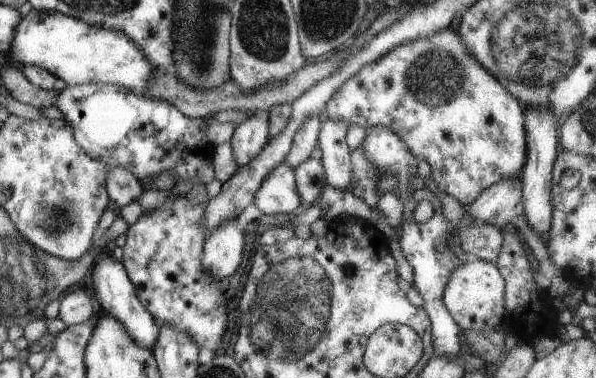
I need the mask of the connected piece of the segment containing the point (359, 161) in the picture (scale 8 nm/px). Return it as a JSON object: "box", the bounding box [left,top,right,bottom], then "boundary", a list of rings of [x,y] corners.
{"box":[345,146,381,209],"boundary":[[[360,146],[349,152],[349,158],[351,176],[350,183],[345,189],[374,209],[380,199],[376,192],[376,182],[381,175],[370,162],[367,162],[366,154],[363,154]]]}

